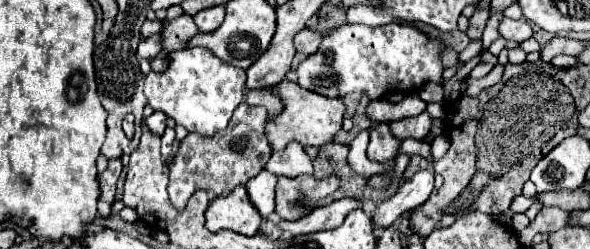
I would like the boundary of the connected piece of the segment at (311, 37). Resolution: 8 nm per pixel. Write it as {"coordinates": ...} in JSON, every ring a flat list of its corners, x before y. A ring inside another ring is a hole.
{"coordinates":[[304,28,304,30,302,30,302,32,298,32,298,34,296,34,296,38,294,38,296,50,298,50,298,52,302,52,302,54,306,54,306,56,314,54,314,52,320,48,322,36,324,36,326,32,328,32,328,30,314,32,314,30,310,30,310,28]]}

